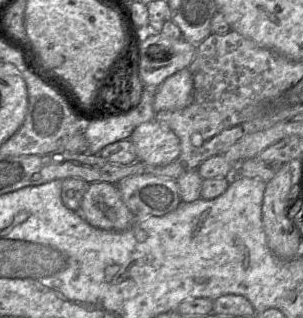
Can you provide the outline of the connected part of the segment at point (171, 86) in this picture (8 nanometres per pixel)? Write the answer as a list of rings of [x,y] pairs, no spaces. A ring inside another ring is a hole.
[[[184,68],[166,78],[155,90],[153,108],[161,110],[180,110],[193,101],[193,79],[188,68]]]

